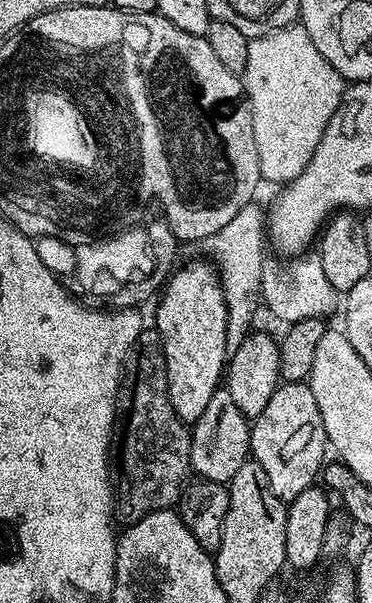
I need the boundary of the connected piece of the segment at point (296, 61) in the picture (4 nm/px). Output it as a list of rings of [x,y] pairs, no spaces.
[[[300,25],[284,27],[267,33],[258,39],[249,40],[247,65],[243,72],[245,98],[251,113],[251,125],[255,133],[255,153],[259,153],[261,178],[266,184],[284,185],[293,182],[311,161],[331,117],[339,109],[347,81],[315,49],[307,29]]]

